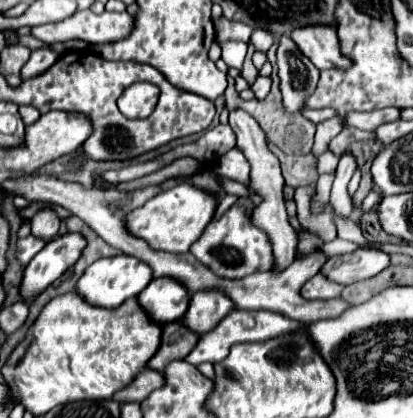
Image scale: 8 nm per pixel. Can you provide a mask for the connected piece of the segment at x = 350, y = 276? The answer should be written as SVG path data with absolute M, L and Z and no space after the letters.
M359 248L349 254L331 256L319 270L325 278L337 284L353 284L357 280L375 276L383 268L389 266L389 256L383 250L365 250Z

